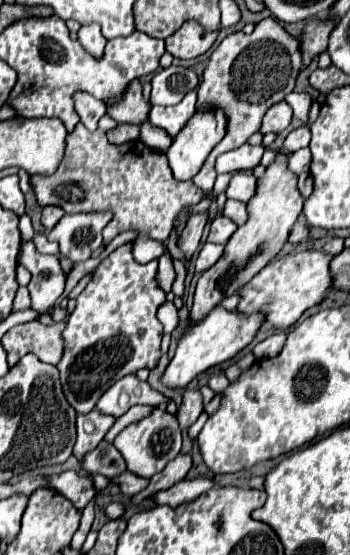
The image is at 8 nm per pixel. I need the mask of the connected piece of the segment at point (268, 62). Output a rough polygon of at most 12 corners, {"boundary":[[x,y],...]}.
{"boundary":[[276,19],[228,35],[212,53],[198,105],[228,129],[192,179],[214,185],[216,157],[258,131],[294,89],[298,39]]}

